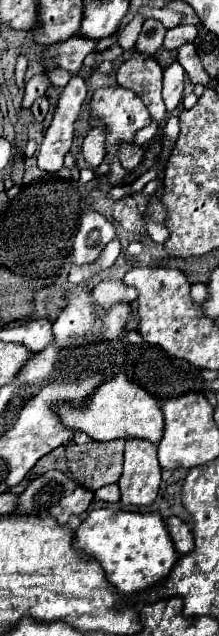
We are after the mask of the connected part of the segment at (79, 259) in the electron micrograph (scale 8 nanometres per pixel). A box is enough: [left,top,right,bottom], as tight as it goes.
[74,205,114,263]

